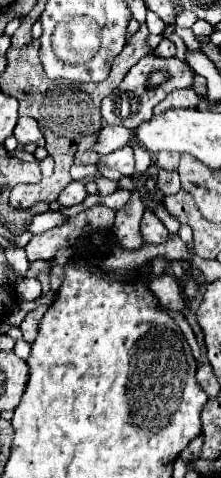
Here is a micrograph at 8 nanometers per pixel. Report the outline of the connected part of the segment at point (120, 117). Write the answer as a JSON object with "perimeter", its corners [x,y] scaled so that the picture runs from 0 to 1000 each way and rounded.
{"perimeter":[[[697,115],[643,119],[552,165],[552,174],[462,211],[462,245],[489,262],[552,262],[570,270],[624,266],[643,253],[670,253],[688,245],[688,228],[787,186],[860,182],[869,178],[869,153],[842,128],[805,128],[787,119],[769,123],[715,123]]]}

